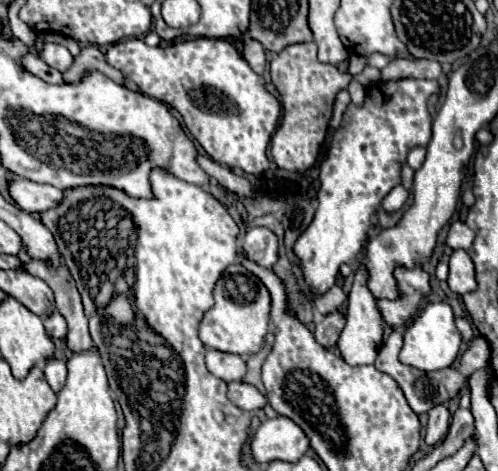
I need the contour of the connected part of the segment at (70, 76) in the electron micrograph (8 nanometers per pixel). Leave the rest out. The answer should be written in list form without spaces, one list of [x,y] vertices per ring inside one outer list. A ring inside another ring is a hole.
[[[86,46],[86,48],[82,48],[82,52],[74,58],[74,64],[64,72],[64,82],[76,84],[76,82],[82,80],[82,76],[86,72],[92,72],[92,70],[98,70],[104,76],[116,80],[118,84],[124,84],[124,74],[120,70],[112,68],[106,62],[106,58],[104,58],[104,54],[100,52],[98,46]]]

